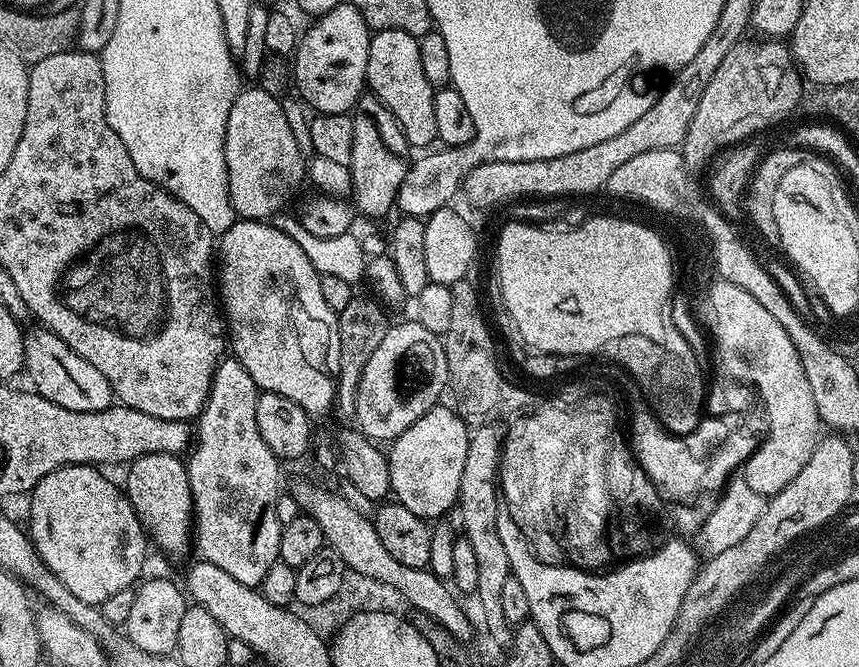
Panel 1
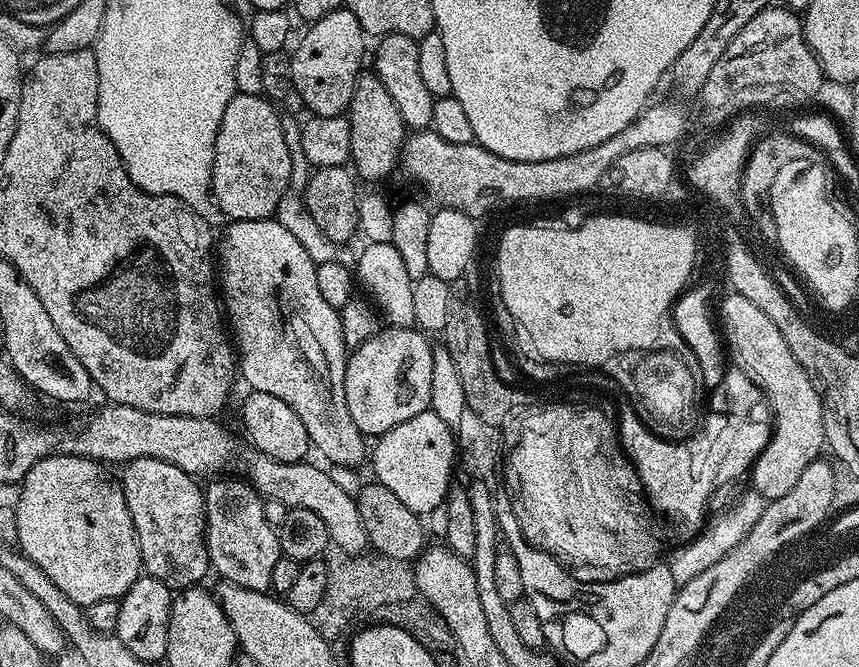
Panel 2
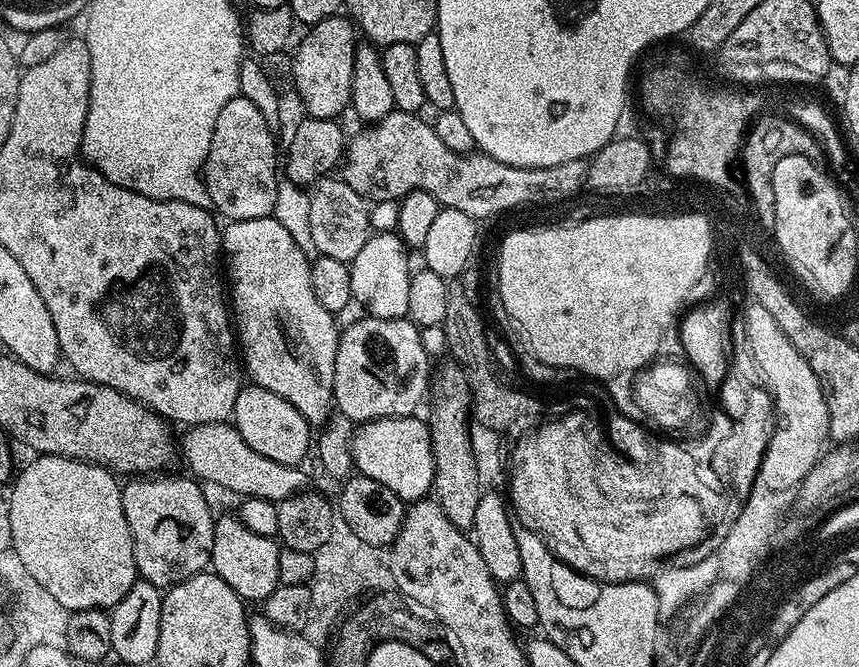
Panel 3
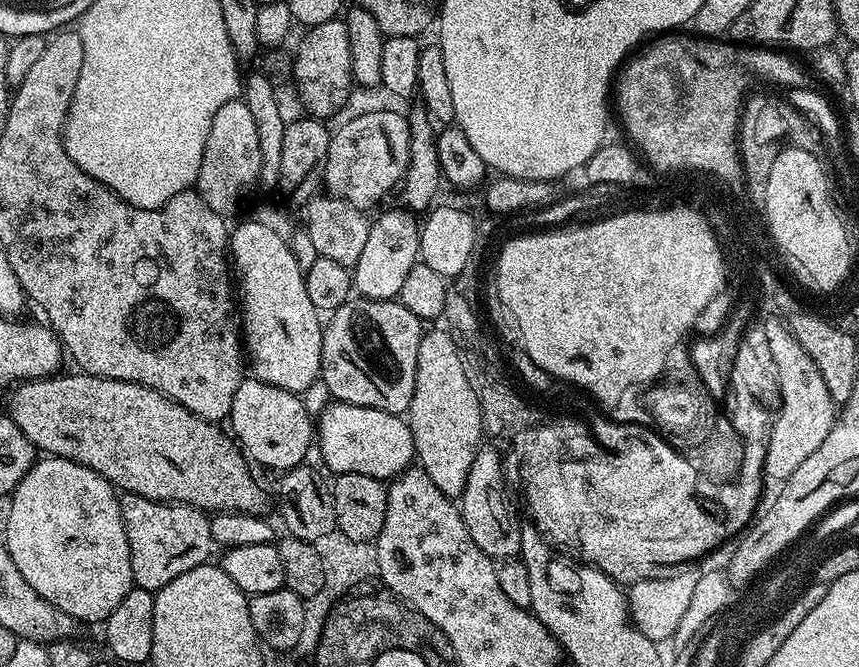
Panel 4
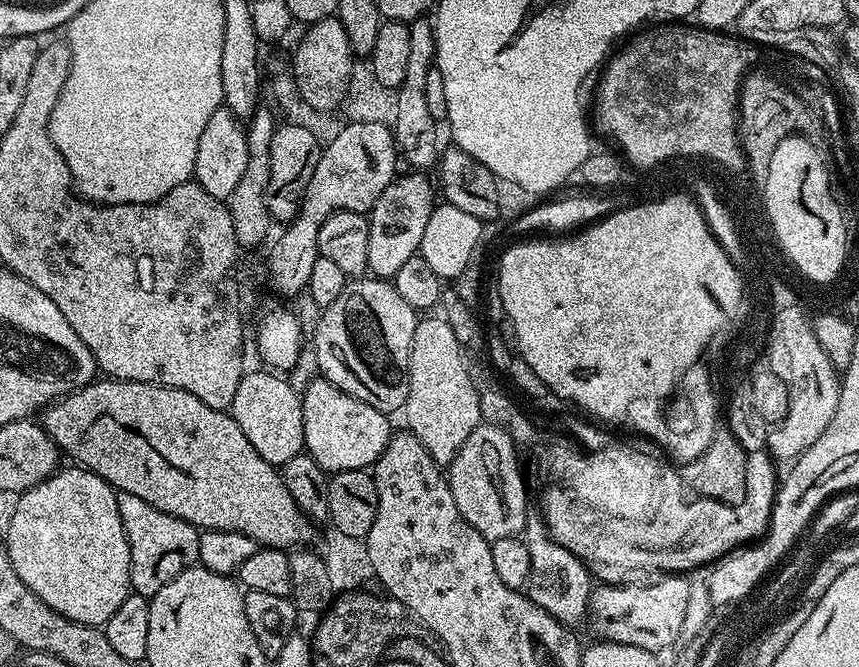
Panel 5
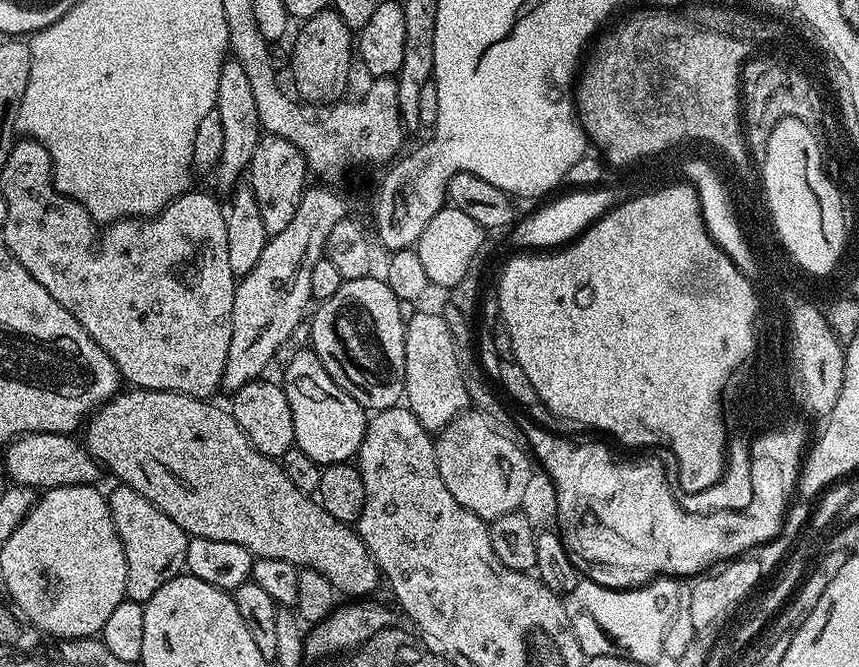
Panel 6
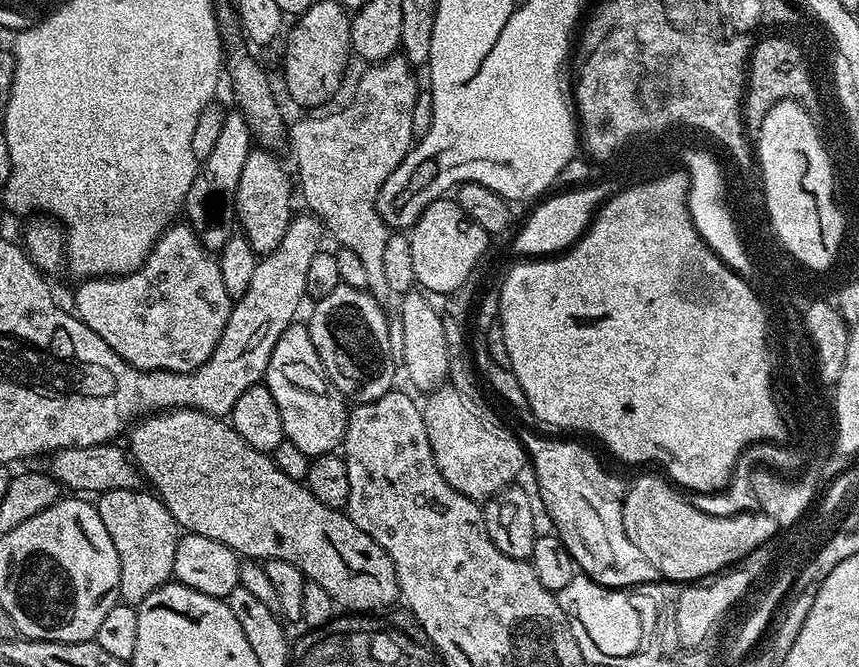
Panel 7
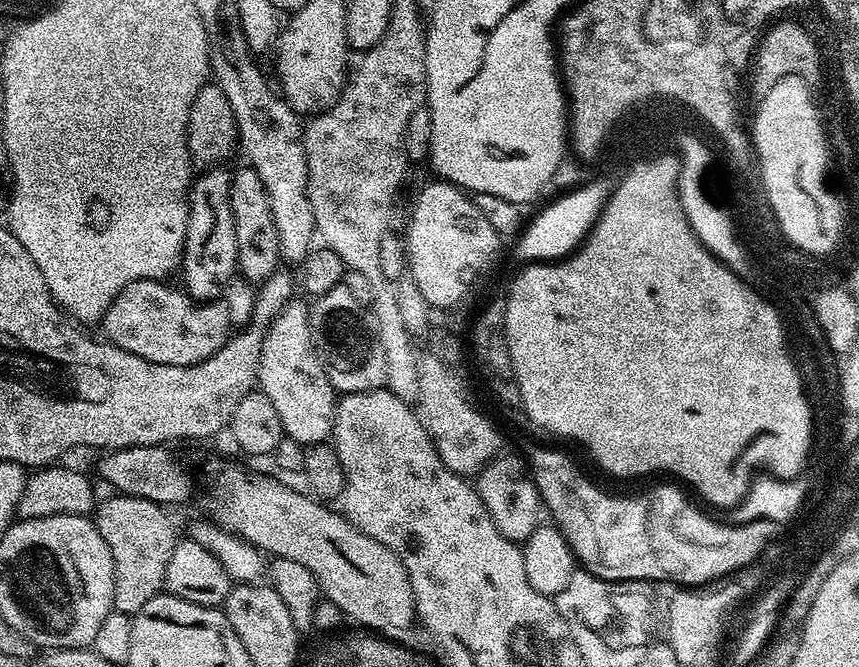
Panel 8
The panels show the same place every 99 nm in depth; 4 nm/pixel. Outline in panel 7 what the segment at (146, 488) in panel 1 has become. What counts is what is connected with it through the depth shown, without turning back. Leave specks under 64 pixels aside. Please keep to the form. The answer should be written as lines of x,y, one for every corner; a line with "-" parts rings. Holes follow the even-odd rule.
127,488
101,492
95,505
98,518
102,518
114,542
114,550
118,550
120,600
138,606
154,590
173,579
174,553
178,550
182,529
159,496
148,490

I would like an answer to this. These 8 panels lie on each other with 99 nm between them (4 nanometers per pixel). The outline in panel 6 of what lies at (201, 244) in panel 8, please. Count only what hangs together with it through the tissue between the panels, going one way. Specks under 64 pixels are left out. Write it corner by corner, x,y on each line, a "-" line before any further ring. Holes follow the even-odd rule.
234,58
225,59
218,78
218,94
216,95
215,112
222,122
222,158
216,163
214,177
220,188
232,190
237,187
242,174
247,173
250,158
254,158
254,150
258,150
258,142
262,135
258,118
258,102
254,102
254,90
246,79
246,70

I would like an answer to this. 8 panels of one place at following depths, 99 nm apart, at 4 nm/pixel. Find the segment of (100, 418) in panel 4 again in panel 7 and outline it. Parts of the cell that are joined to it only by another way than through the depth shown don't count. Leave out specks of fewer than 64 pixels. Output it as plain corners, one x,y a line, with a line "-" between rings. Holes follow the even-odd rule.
173,408
171,412
157,412
133,423
127,436
128,444
126,443
126,448
132,457
133,464
136,465
141,477
147,483
148,480
152,483
150,485
151,491
159,496
160,501
166,506
166,510
170,510
170,514
184,532
193,532
194,534
202,534
206,538
214,538
214,542
222,542
226,546
230,546
241,557
247,558
249,561
281,560
282,562
291,562
292,565
298,566
304,571
305,577
311,583
324,587
326,594
330,594
330,598
337,606
352,614
357,614
356,612
380,612
383,608
390,607
395,600
401,599
396,567
394,562
390,562
386,550
382,550
382,546
378,546
378,542
374,542
374,538
370,538
370,534
358,530
358,526
354,526
352,519
341,509
322,506
322,502
318,502
318,498
314,498
314,494
310,494
308,487
301,481
286,478
286,474
282,474
282,470
278,470
278,466
272,460
271,455
250,447
236,433
227,419
199,412
197,408

